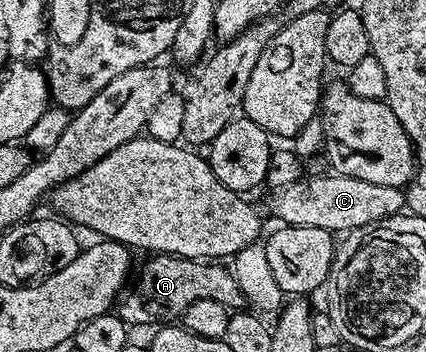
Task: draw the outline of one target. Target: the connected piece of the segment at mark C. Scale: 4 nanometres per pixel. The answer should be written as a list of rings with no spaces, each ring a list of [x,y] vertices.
[[[337,174],[329,175],[309,175],[294,182],[294,186],[275,189],[268,200],[269,210],[280,219],[281,225],[314,226],[318,230],[326,230],[333,234],[347,234],[356,228],[370,226],[379,220],[401,215],[405,211],[403,187],[378,185]]]

